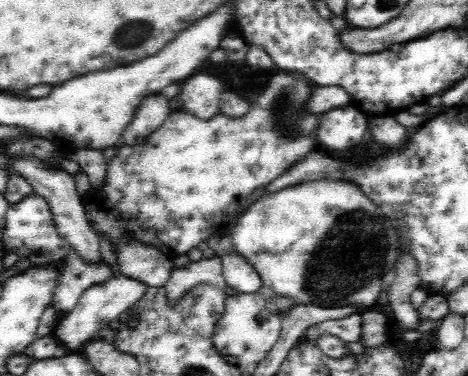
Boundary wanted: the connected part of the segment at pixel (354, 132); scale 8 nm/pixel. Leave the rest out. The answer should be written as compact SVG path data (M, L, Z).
M340 106L319 116L316 140L326 152L346 150L359 144L369 120L355 106Z

